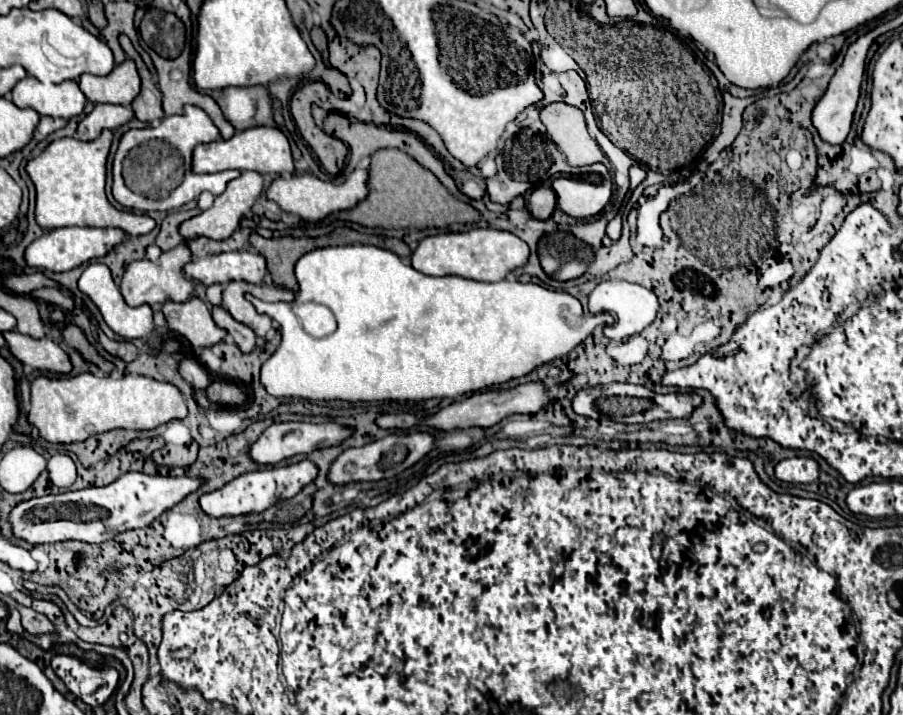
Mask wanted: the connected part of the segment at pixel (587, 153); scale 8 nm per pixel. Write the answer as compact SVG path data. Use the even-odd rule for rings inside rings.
M552 103L540 111L540 119L554 145L566 155L568 165L584 167L592 163L604 163L610 167L608 157L590 137L584 113L578 107Z

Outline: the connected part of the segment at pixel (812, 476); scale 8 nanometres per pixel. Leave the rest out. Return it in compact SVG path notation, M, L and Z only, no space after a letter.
M810 457L784 459L776 465L776 477L784 483L812 483L820 475L819 465Z

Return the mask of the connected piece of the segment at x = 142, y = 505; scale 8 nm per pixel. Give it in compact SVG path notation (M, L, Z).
M126 473L106 487L86 487L82 491L68 491L60 495L46 495L24 501L12 509L10 523L16 537L22 537L34 545L58 541L104 543L118 533L148 527L160 513L180 503L202 483L204 479L186 475L160 477L146 473Z

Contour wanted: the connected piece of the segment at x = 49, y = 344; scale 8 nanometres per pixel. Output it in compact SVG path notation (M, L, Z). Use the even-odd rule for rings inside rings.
M18 331L4 333L4 339L16 359L20 359L24 365L30 365L40 371L52 371L52 373L70 373L72 363L64 349L54 343L52 339L34 339L28 335L22 335Z

